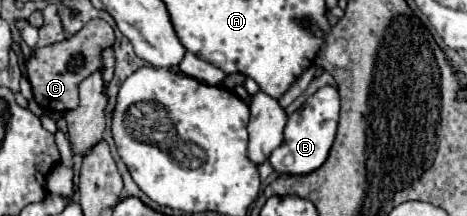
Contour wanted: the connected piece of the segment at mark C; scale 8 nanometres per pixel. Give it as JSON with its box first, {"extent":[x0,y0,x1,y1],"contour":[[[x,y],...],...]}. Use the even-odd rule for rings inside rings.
{"extent":[27,18,115,112],"contour":[[[95,18],[89,21],[81,32],[65,38],[63,44],[49,46],[47,56],[33,56],[27,62],[27,78],[31,82],[35,102],[41,108],[53,110],[53,112],[67,112],[67,110],[73,110],[75,106],[79,106],[79,96],[77,96],[79,84],[89,74],[103,68],[101,52],[105,48],[111,48],[113,44],[115,44],[113,28],[105,20]]]}

